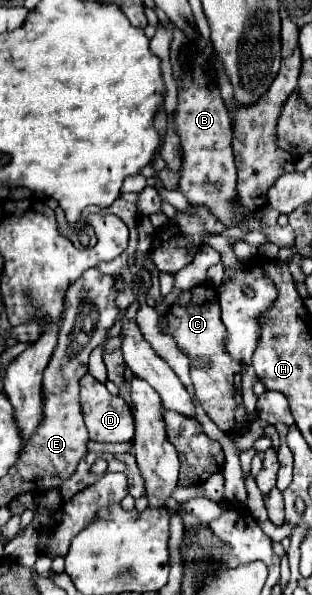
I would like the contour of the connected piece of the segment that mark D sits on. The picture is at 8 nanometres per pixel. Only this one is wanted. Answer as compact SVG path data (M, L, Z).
M91 374L81 378L81 412L95 442L131 442L135 434L133 414L121 396L113 396Z

